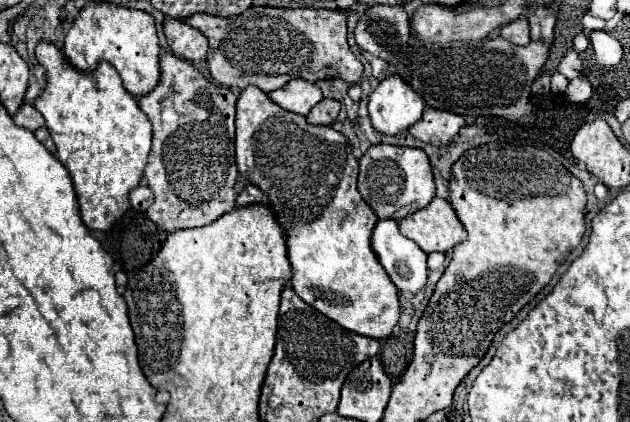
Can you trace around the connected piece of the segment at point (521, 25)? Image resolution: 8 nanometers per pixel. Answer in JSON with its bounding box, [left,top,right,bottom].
[502,20,530,46]

